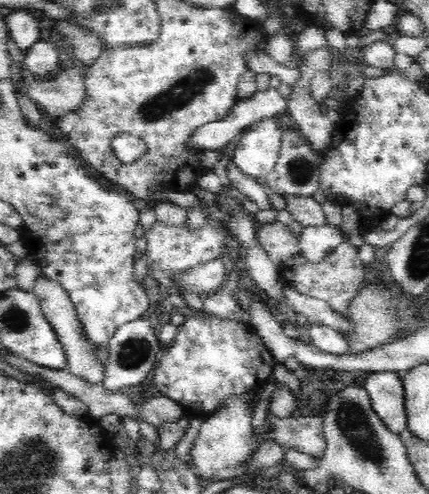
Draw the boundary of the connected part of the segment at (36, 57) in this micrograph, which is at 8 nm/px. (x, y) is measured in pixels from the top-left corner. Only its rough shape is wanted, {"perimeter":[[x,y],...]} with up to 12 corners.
{"perimeter":[[43,39],[25,52],[25,68],[48,77],[66,58]]}

